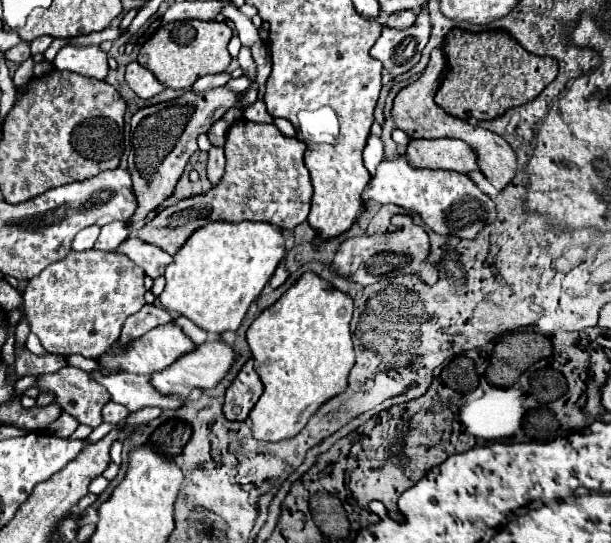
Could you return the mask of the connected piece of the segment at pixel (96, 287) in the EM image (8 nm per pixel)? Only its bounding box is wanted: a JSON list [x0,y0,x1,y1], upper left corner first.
[23,248,145,358]

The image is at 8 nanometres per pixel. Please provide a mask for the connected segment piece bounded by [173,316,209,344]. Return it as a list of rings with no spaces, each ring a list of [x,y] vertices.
[[[185,316],[175,318],[175,320],[173,320],[173,324],[181,326],[181,328],[185,330],[185,334],[187,334],[195,344],[203,344],[203,342],[209,338],[209,334],[207,334],[205,330],[201,330],[199,326],[195,326],[195,322],[191,322],[191,320],[189,320],[189,318],[185,318]]]

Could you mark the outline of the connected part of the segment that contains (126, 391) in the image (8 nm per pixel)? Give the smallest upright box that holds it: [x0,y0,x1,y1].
[91,372,183,412]

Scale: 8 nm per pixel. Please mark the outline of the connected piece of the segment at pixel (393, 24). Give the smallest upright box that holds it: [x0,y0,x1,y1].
[387,12,415,28]

